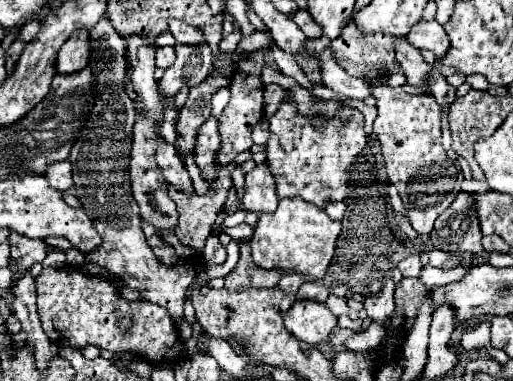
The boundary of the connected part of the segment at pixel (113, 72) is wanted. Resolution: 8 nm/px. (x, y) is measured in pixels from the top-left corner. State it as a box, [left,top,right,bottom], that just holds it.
[72,23,196,325]

